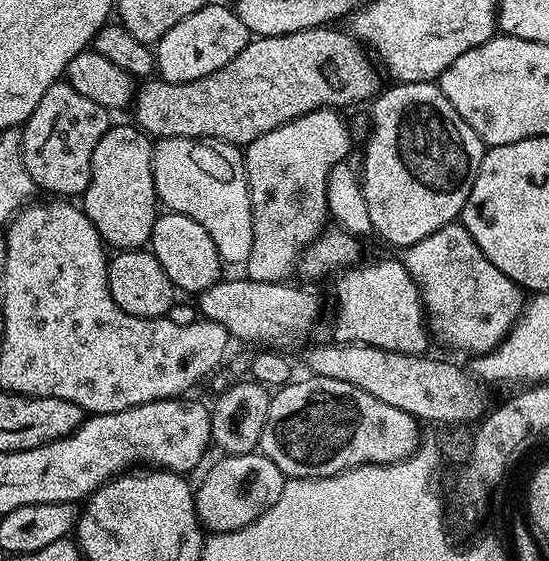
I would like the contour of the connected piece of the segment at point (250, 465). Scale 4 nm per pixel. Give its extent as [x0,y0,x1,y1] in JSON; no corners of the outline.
[194,452,286,534]

